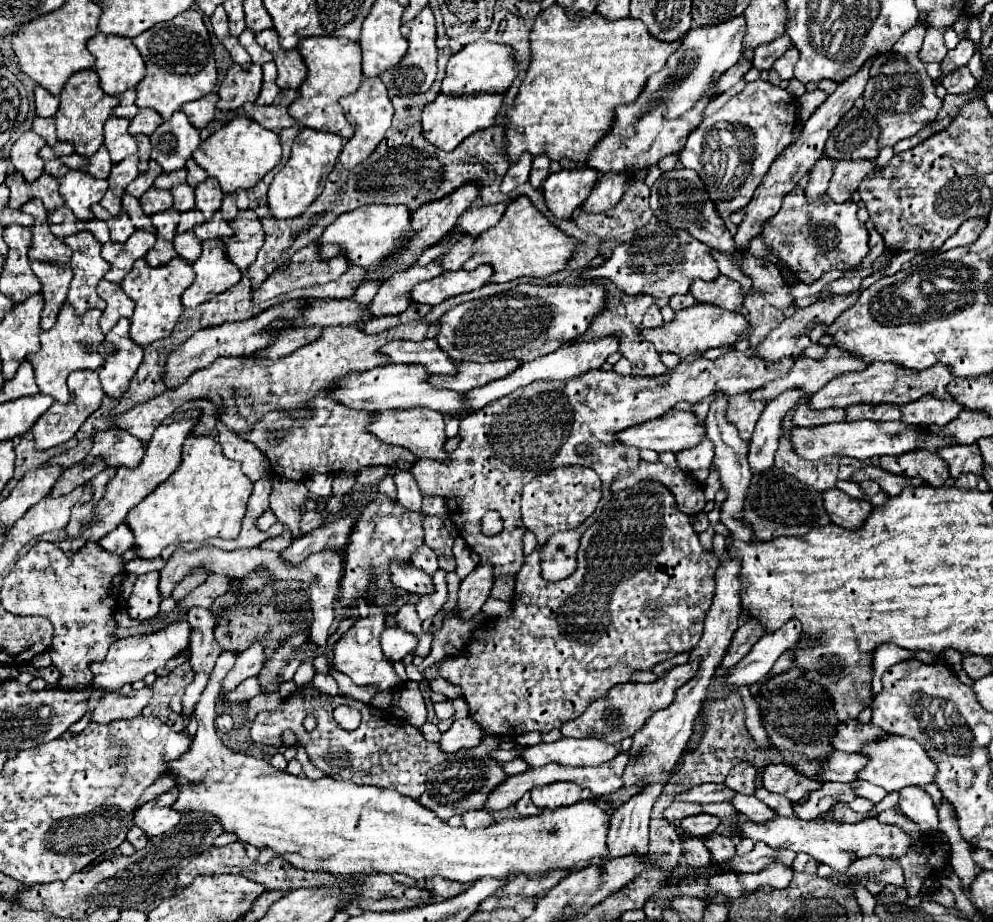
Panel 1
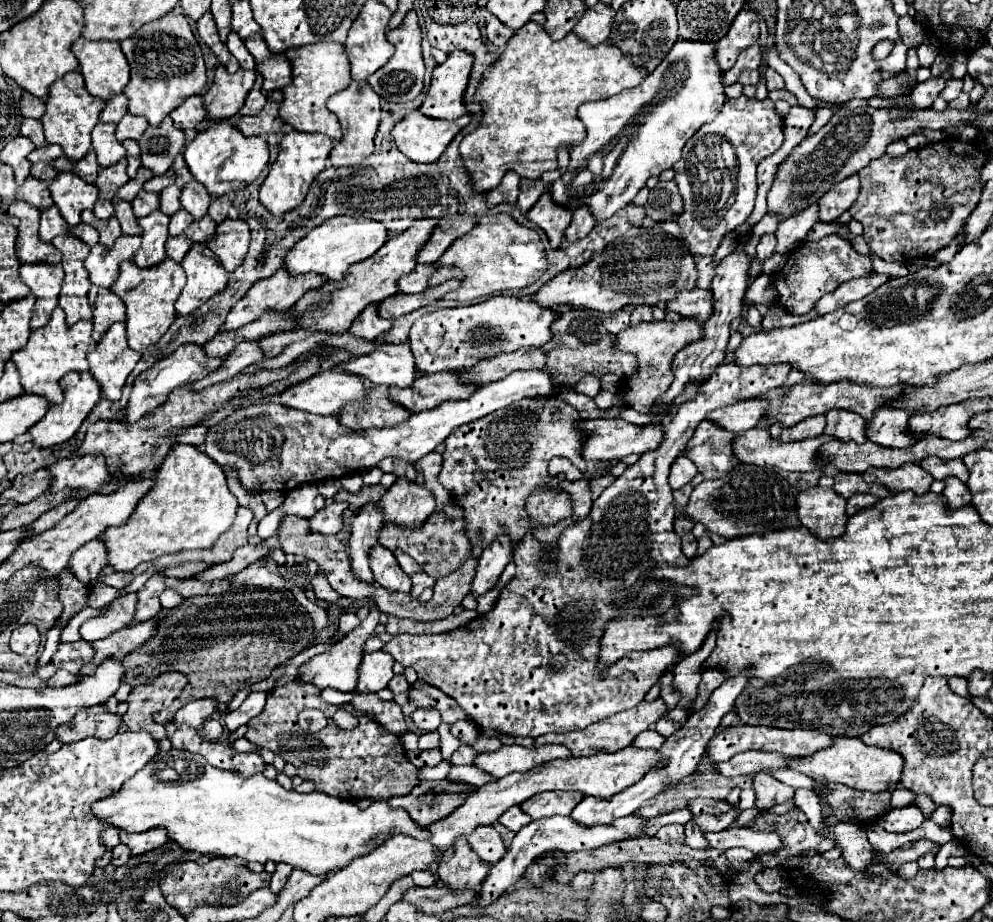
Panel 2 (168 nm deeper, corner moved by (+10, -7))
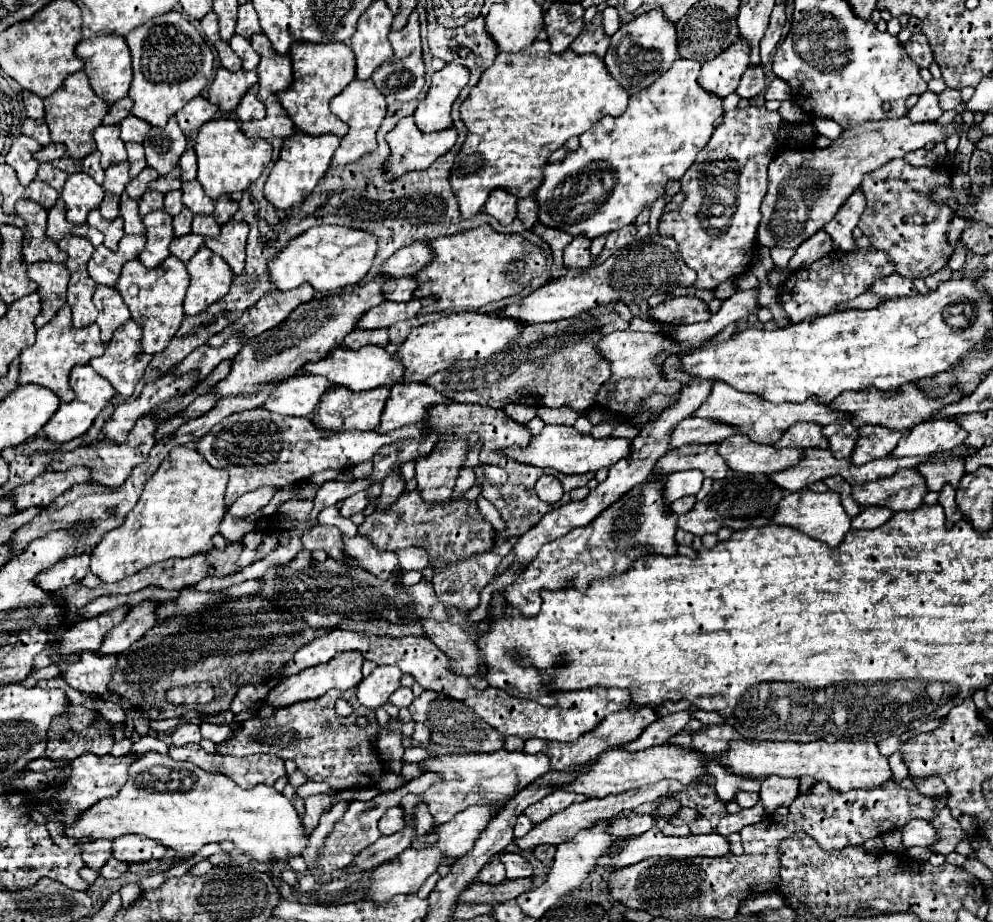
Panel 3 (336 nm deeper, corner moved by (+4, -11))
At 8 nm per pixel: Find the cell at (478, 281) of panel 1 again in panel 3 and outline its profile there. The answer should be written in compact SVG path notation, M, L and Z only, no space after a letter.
M436 297L430 299L412 299L406 303L394 303L394 301L384 301L378 307L372 307L370 311L366 311L366 315L362 315L362 319L358 321L358 327L362 329L382 329L382 327L392 327L398 321L404 319L412 319L418 315L418 311L422 307L428 307L434 303Z

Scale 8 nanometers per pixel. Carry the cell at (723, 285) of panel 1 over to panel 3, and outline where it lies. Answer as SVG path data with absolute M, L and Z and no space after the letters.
M676 297L650 309L650 315L662 323L700 323L710 319L708 305L698 297Z

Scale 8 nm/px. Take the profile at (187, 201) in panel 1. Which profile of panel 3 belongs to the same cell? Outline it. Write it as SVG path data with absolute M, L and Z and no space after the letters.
M168 191L166 197L164 197L164 209L172 217L176 217L184 209L184 205L182 205L182 193L180 191Z

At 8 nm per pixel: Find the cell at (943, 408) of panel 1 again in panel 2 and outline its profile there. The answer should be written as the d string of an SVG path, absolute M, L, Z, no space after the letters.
M882 405L868 421L868 441L882 447L908 447L916 441L908 435L908 419L906 411L888 411Z

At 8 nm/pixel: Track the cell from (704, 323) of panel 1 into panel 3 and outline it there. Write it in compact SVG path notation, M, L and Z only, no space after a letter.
M616 331L606 335L598 343L598 353L610 361L612 365L612 377L602 383L596 403L608 407L614 413L630 415L630 411L638 411L642 407L642 399L660 393L660 395L676 395L682 387L676 379L666 379L662 373L662 367L656 363L656 357L664 351L674 349L678 343L674 339L660 339L658 333L634 333L634 331Z

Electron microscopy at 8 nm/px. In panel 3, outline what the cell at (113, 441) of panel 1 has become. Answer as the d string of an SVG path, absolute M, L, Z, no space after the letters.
M72 467L68 471L46 471L34 481L16 487L6 497L10 497L18 511L28 507L46 507L58 495L68 491L76 483L86 483L92 479L88 467Z

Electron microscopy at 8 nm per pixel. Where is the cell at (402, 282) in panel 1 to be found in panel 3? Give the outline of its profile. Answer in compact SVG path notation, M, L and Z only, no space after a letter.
M354 329L344 339L344 347L358 349L364 345L388 345L388 329Z

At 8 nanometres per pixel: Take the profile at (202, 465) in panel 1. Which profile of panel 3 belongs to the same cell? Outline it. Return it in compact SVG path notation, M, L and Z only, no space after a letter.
M174 447L170 455L162 461L158 471L148 479L144 493L140 495L136 507L126 515L124 523L118 529L108 531L92 551L92 573L98 575L104 583L116 583L124 577L130 577L154 563L172 559L172 557L190 557L196 553L210 551L212 537L218 533L220 523L226 515L224 495L226 495L226 471L210 467L202 455L190 447Z

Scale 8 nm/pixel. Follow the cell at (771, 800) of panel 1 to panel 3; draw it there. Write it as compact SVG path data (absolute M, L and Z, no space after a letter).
M738 791L734 801L740 805L740 807L754 807L758 803L758 793L746 793L746 791Z

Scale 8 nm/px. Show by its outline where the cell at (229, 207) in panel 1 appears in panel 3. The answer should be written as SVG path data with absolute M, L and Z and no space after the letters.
M224 195L224 197L218 197L218 199L216 199L216 211L212 213L212 217L214 217L220 225L224 225L228 219L234 217L236 211L238 211L238 203L236 203L230 195Z

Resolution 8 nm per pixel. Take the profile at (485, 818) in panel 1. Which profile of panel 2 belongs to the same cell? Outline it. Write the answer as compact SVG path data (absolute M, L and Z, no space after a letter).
M484 825L478 827L478 831L474 835L468 837L468 843L474 847L474 851L486 861L486 863L496 863L500 859L500 855L506 853L504 841L498 835L498 831L492 825Z

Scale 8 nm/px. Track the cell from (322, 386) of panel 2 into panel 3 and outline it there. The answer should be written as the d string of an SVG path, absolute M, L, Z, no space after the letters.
M300 375L288 381L282 381L272 395L266 399L264 407L268 411L292 417L310 417L314 407L320 403L326 389L330 389L330 381L318 375Z

